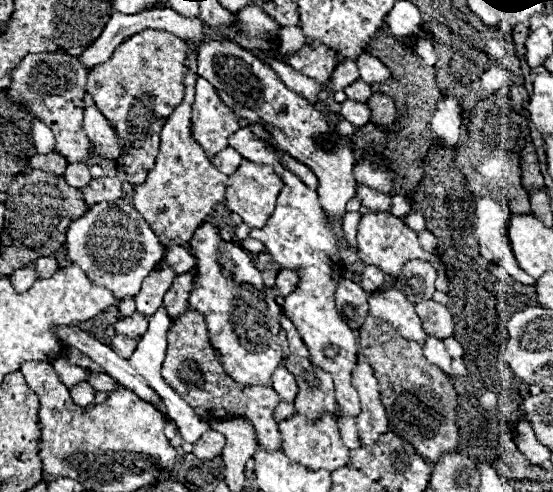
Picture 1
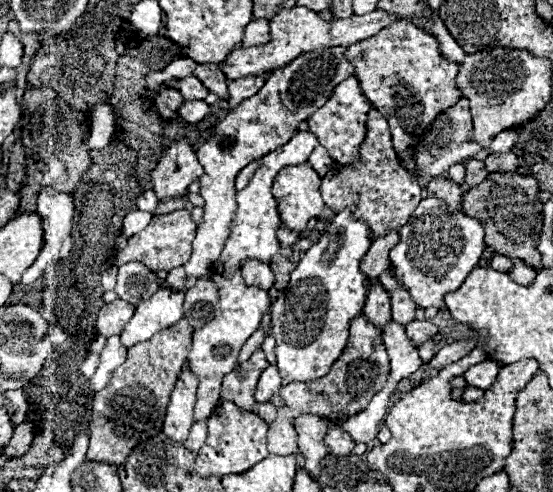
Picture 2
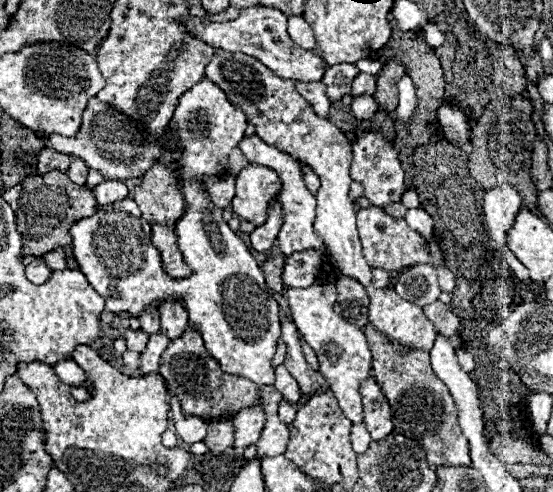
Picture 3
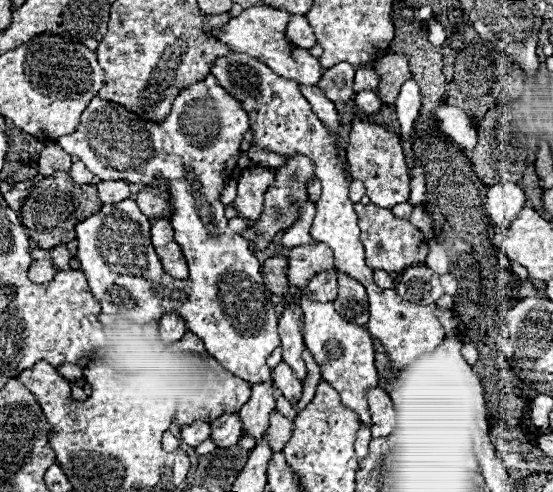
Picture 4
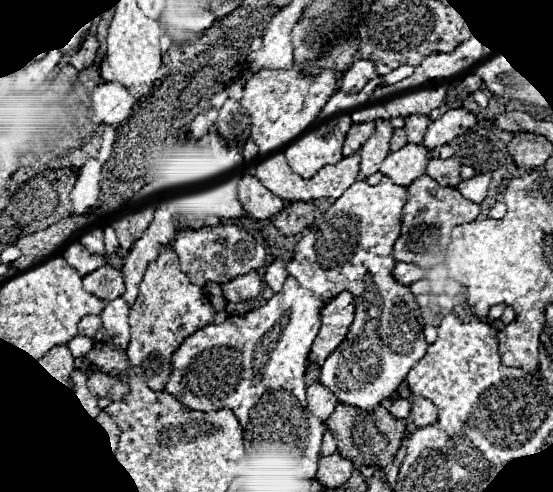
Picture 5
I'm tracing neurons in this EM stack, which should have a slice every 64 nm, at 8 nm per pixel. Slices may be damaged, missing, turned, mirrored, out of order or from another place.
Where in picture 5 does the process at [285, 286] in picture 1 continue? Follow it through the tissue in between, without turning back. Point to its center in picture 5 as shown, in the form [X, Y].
[258, 202]

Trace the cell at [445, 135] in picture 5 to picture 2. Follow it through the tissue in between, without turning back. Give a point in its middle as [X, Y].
[307, 491]

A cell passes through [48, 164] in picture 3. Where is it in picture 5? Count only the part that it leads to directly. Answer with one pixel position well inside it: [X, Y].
[334, 469]

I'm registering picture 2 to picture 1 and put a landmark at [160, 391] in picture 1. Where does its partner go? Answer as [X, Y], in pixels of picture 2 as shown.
[392, 391]

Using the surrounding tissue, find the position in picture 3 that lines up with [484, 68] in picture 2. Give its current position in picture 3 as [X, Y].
[68, 68]

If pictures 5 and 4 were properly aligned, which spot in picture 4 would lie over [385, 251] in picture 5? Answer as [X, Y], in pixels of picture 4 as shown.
[201, 330]

